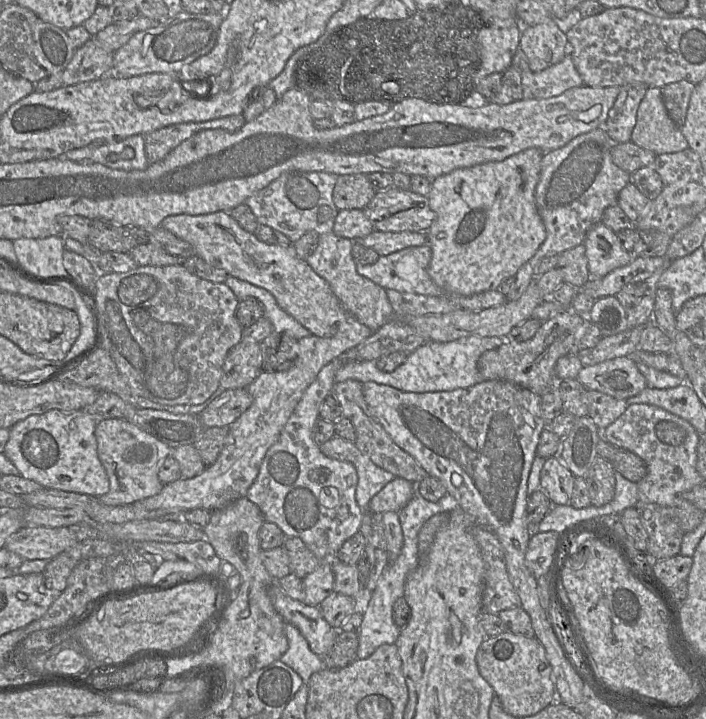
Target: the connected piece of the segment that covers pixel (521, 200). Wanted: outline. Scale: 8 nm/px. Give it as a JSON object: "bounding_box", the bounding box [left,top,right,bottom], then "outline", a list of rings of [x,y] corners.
{"bounding_box":[425,148,546,296],"outline":[[[528,148],[514,154],[505,160],[497,162],[482,163],[473,167],[459,168],[448,174],[439,176],[432,180],[431,190],[428,195],[429,206],[435,212],[436,218],[430,228],[425,232],[428,243],[432,250],[432,258],[428,272],[433,282],[447,293],[462,296],[472,296],[486,291],[497,290],[503,280],[516,276],[518,270],[526,264],[537,252],[546,239],[546,229],[538,213],[535,202],[535,190],[540,178],[541,161],[544,152],[538,148]]]}

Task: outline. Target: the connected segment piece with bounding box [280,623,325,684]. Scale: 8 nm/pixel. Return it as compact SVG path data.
M286 624L284 633L288 640L288 649L280 657L280 661L293 669L308 684L312 674L324 667L323 657L311 651L307 640L300 631L291 624Z

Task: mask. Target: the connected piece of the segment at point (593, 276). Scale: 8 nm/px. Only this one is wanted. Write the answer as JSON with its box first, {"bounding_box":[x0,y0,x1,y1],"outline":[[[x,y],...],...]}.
{"bounding_box":[583,222,633,281],"outline":[[[602,222],[589,230],[583,244],[588,259],[589,281],[603,278],[633,260],[633,255],[623,247],[617,233]]]}

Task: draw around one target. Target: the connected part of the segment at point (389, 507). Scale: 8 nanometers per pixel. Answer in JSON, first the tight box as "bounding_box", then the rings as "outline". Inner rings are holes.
{"bounding_box":[365,478,416,513],"outline":[[[394,478],[371,498],[365,511],[398,513],[412,499],[416,489],[414,484],[403,478]]]}

